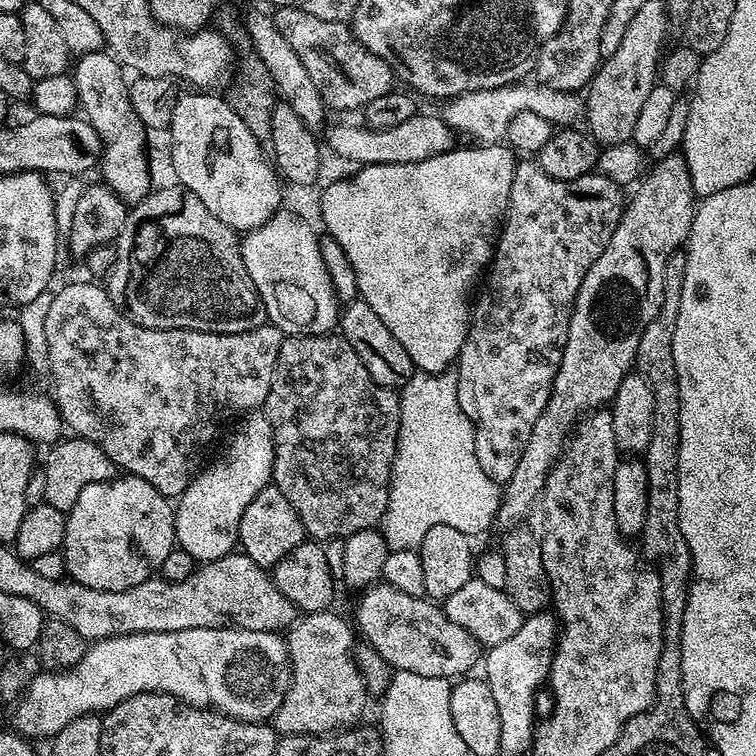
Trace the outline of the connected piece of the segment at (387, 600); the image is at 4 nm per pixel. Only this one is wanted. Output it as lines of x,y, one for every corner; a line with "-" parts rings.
377,582
372,585
371,588
365,588
363,591
359,593
360,596
360,601
357,602
356,604
356,620
355,623
358,625
360,623
360,628
362,631
364,631
364,637
363,639
366,641
366,643
371,646
374,650
378,650
378,654
382,654
382,658
386,663
389,664
391,668
393,668
397,672
409,672
410,674
422,674
425,676
425,678
442,678
443,676
449,677
449,678
460,678
463,677
465,674
471,673
468,672
471,670
472,667
479,665
482,660
482,645
476,641
475,638
473,638
470,633
465,630
462,626
457,626
454,622
450,622
450,618
446,618
446,614
444,613
443,607
439,603
433,602
431,599
425,598
424,596
411,596
410,594
402,594
402,590
394,590
394,586
390,586
389,584
383,583
383,582

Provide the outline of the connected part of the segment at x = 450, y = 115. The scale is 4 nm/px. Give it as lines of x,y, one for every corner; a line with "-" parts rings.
532,82
508,84
505,88
491,88
477,92
463,92
460,96
451,97
442,111
442,119
453,133
462,132
473,136
473,141
481,145
501,143
507,137
508,127
512,119
523,112
538,114
538,118
546,118
553,126
572,126
584,115
584,100
575,92
554,90
551,86
537,86

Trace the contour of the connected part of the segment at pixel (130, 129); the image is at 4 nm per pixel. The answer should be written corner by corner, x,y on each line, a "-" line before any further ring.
101,50
99,52
87,52
84,56
79,57
75,61
70,75
76,84
76,98
79,107
82,112
84,108
85,113
83,112
83,115
86,117
88,124
94,126
102,145
98,172
104,175
101,176
103,183
107,184
112,189
112,192
118,194
120,199
129,206
136,204
140,200
145,200
149,192
153,191
154,188
152,172
148,169
148,156
144,153
146,129
144,123
138,118
138,114
134,114
134,106
128,97
129,81
127,79
124,80
125,69
111,52

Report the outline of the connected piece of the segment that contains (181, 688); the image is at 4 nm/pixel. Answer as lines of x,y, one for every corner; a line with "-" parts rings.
225,626
111,636
89,643
83,658
73,668
44,670
36,675
14,709
14,728
25,738
51,738
59,734
62,726
70,726
74,718
107,713
108,709
118,706
126,698
143,692
165,692
196,708
211,708
233,716
235,720
259,724
275,717
284,700
289,679
288,641
280,632

